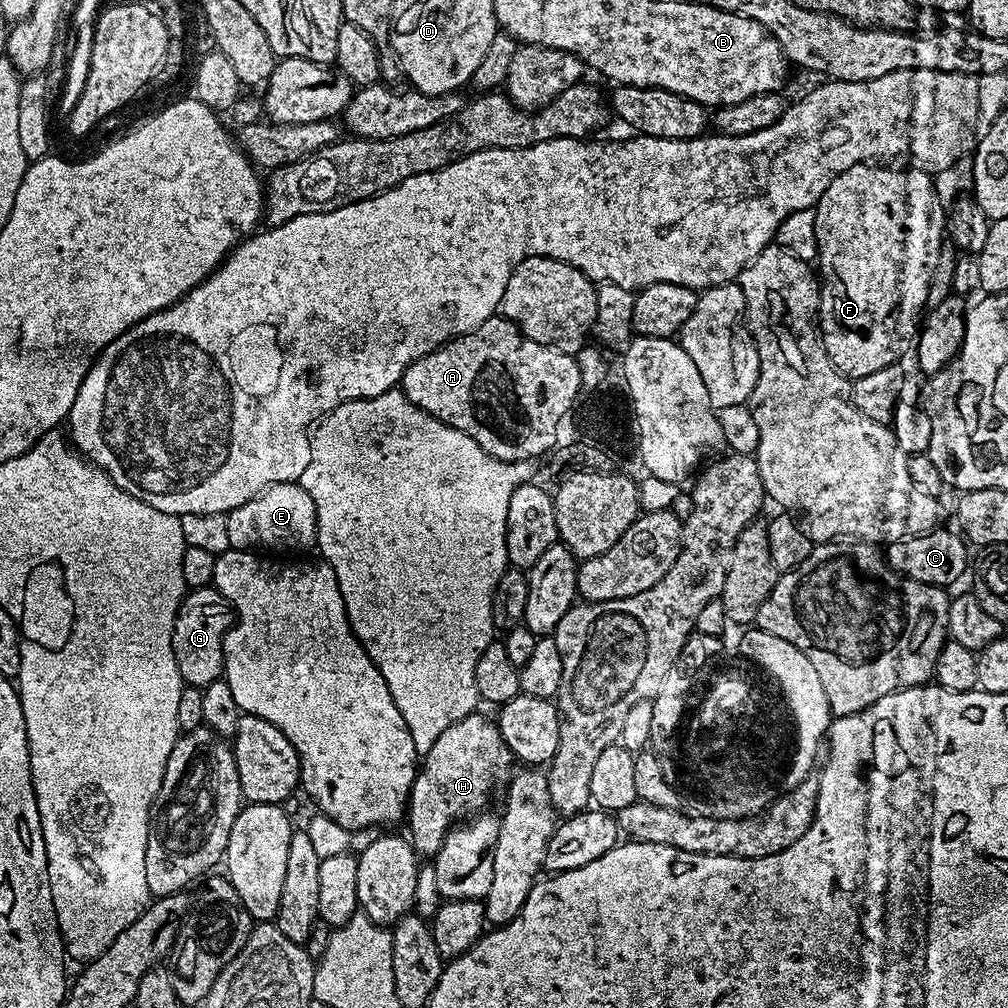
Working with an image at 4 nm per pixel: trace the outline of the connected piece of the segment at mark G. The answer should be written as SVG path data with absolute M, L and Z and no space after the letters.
M214 587L193 588L180 603L174 622L172 645L180 677L185 685L203 686L224 675L224 636L234 623L232 605Z

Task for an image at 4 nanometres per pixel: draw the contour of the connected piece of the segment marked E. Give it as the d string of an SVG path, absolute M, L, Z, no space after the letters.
M293 482L291 484L271 484L268 489L261 492L259 496L256 496L250 502L246 502L242 506L238 506L232 512L227 513L226 529L229 535L230 548L243 548L245 550L263 550L268 554L284 554L280 552L300 552L296 554L304 554L307 548L310 550L316 548L316 507L314 506L314 498L310 498L310 494L306 494L306 490L299 482Z

